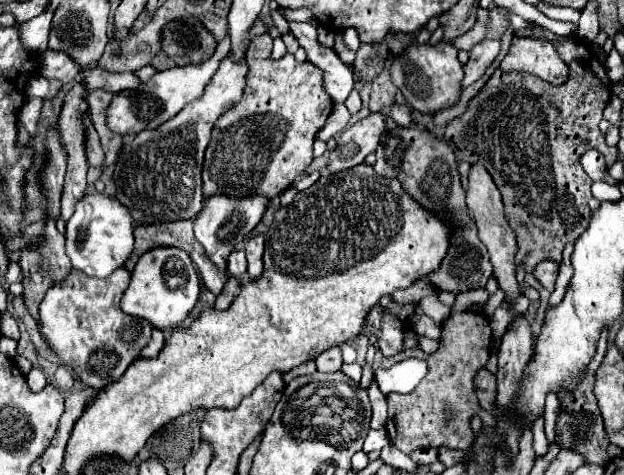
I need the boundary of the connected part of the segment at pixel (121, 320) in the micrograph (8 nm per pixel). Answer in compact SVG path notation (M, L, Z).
M125 267L115 269L115 273L111 273L111 277L105 277L105 279L87 277L85 273L71 269L67 279L59 285L53 285L39 305L39 331L41 331L43 339L59 355L63 365L71 367L79 375L79 379L91 389L103 389L109 383L119 381L123 377L123 373L127 371L127 367L139 357L141 349L147 347L147 343L151 341L151 331L153 331L151 325L147 325L147 321L143 321L139 317L131 317L119 309L119 301L121 301L123 291L129 285L129 277L131 275Z

